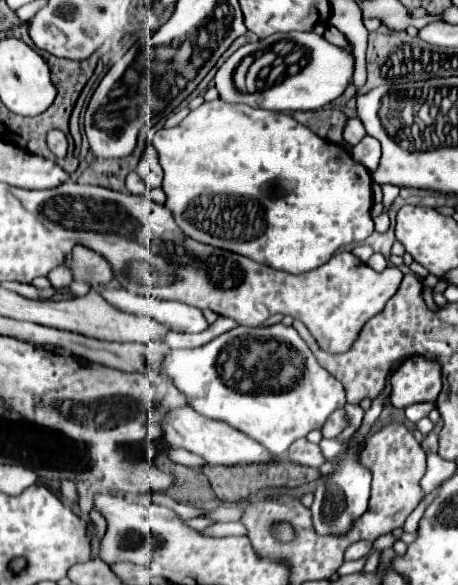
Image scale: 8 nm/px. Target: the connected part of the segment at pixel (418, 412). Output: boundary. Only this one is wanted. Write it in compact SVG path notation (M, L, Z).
M415 403L415 405L409 405L409 407L405 407L405 417L407 417L409 421L417 423L419 419L427 417L431 409L433 409L433 403Z

